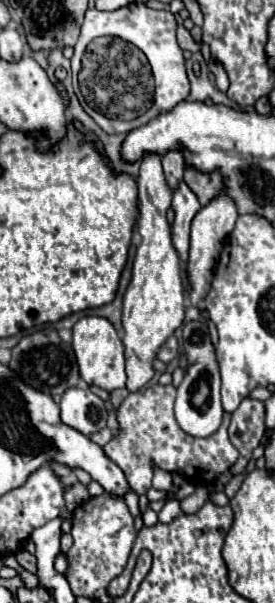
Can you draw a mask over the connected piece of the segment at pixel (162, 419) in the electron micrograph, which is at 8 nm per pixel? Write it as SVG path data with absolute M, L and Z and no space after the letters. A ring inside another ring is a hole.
M153 385L147 387L145 391L129 393L117 409L119 429L113 435L113 439L103 447L105 455L121 467L129 485L139 495L147 493L147 489L151 487L151 477L153 477L151 463L157 463L161 469L171 473L175 471L183 473L183 477L189 483L193 483L195 487L203 487L203 485L211 485L217 479L217 475L229 471L239 457L239 451L231 445L227 435L231 415L227 415L225 411L221 427L209 437L195 439L193 435L183 435L183 429L177 425L173 415L176 394L173 385Z

